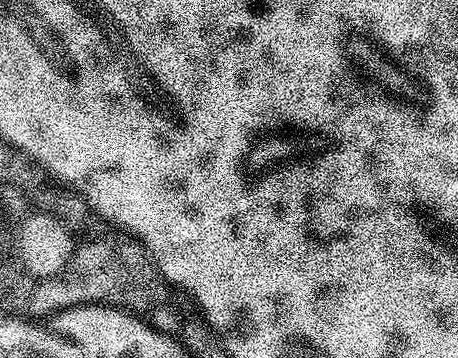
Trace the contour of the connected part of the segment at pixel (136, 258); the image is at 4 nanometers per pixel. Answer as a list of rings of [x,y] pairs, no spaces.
[[[114,232],[104,238],[86,240],[83,246],[81,243],[60,273],[43,278],[35,285],[28,310],[34,313],[31,315],[35,319],[42,320],[73,306],[87,306],[93,302],[129,310],[165,334],[174,336],[179,333],[180,315],[174,308],[171,287],[158,273],[153,258],[142,243],[133,236]]]

